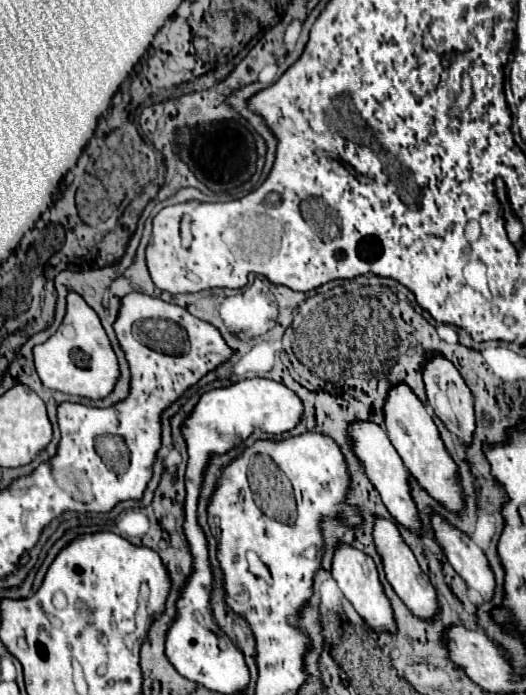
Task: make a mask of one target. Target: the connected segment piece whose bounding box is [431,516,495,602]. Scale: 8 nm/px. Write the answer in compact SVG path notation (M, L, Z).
M433 516L431 524L435 528L437 542L445 550L455 572L467 582L469 588L481 594L483 602L491 602L495 594L495 576L485 552L467 534L453 528L443 518Z

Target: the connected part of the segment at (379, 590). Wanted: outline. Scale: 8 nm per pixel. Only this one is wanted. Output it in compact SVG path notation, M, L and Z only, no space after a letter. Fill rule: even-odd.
M339 546L335 558L333 558L333 578L339 584L341 592L345 598L353 604L357 614L363 618L363 622L373 630L373 632L389 632L397 634L397 624L395 624L395 614L391 608L391 602L383 590L383 584L379 580L377 566L371 556L365 552L359 552L351 546Z

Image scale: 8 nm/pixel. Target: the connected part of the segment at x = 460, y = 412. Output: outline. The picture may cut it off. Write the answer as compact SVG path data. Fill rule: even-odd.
M433 356L423 372L425 388L427 388L427 402L433 408L433 412L441 418L441 422L447 426L447 430L465 446L471 446L473 434L475 434L475 410L473 410L473 394L463 382L459 370L445 360L443 356Z

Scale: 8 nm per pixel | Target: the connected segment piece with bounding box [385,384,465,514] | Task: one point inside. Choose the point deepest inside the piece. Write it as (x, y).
(415, 437)

